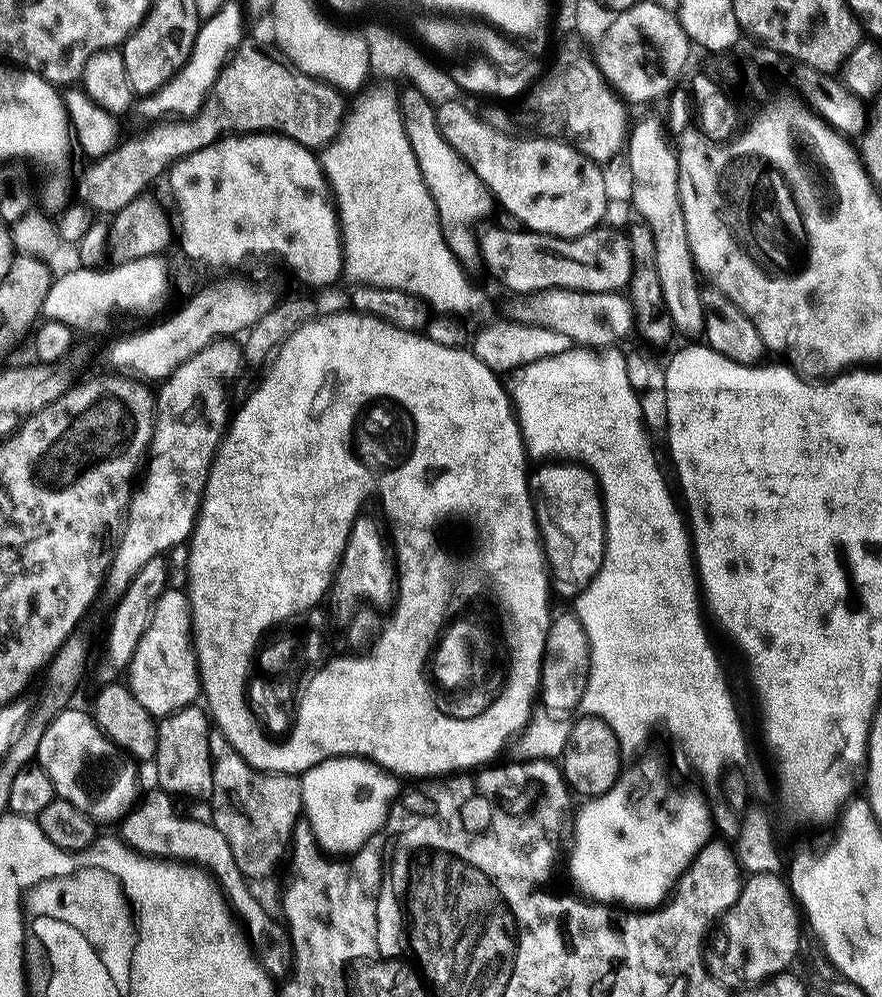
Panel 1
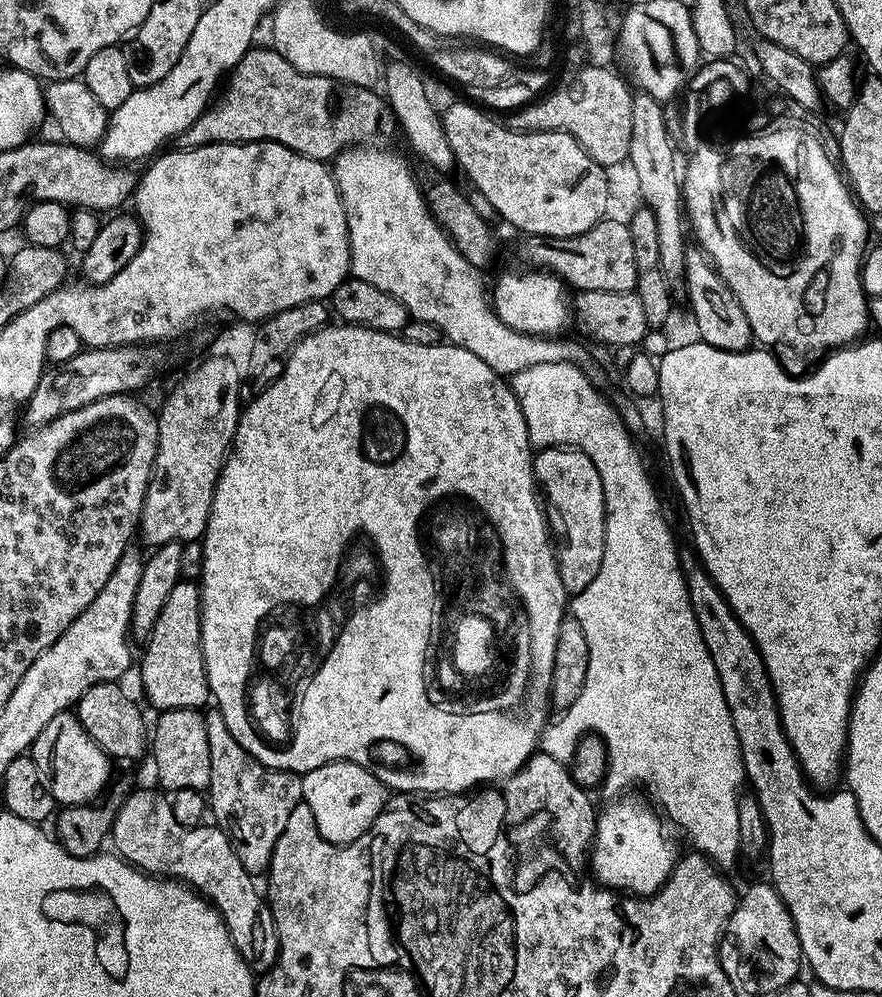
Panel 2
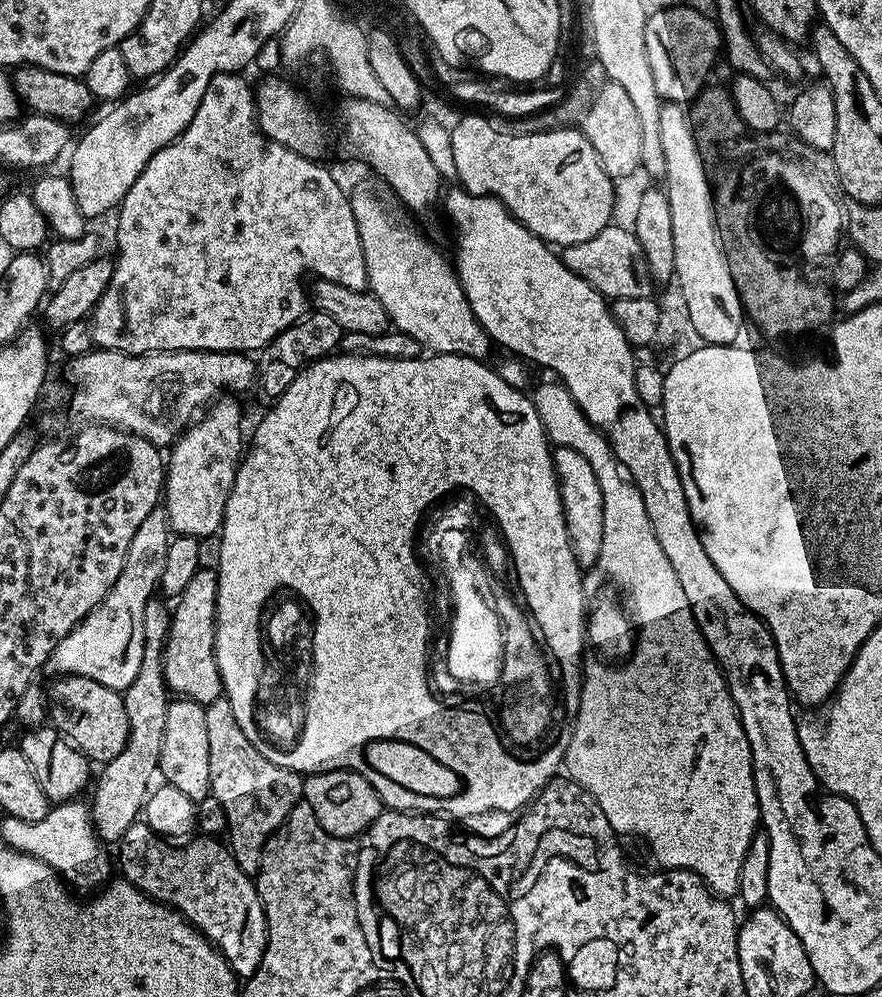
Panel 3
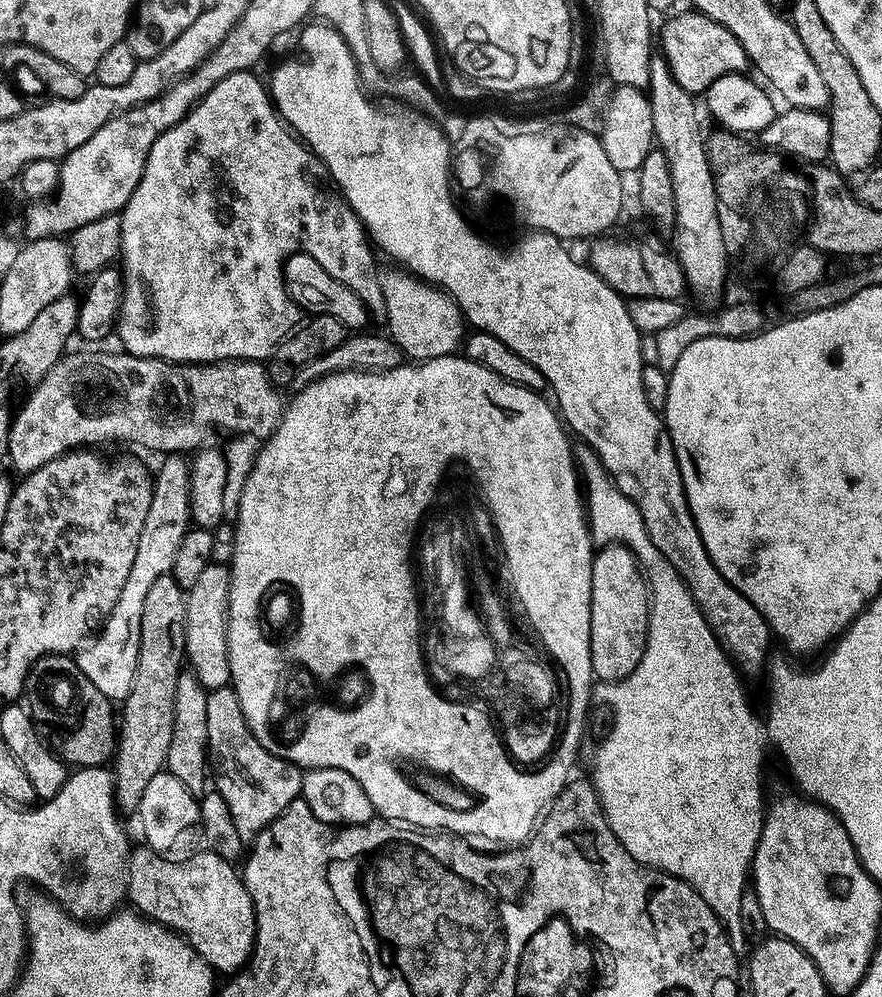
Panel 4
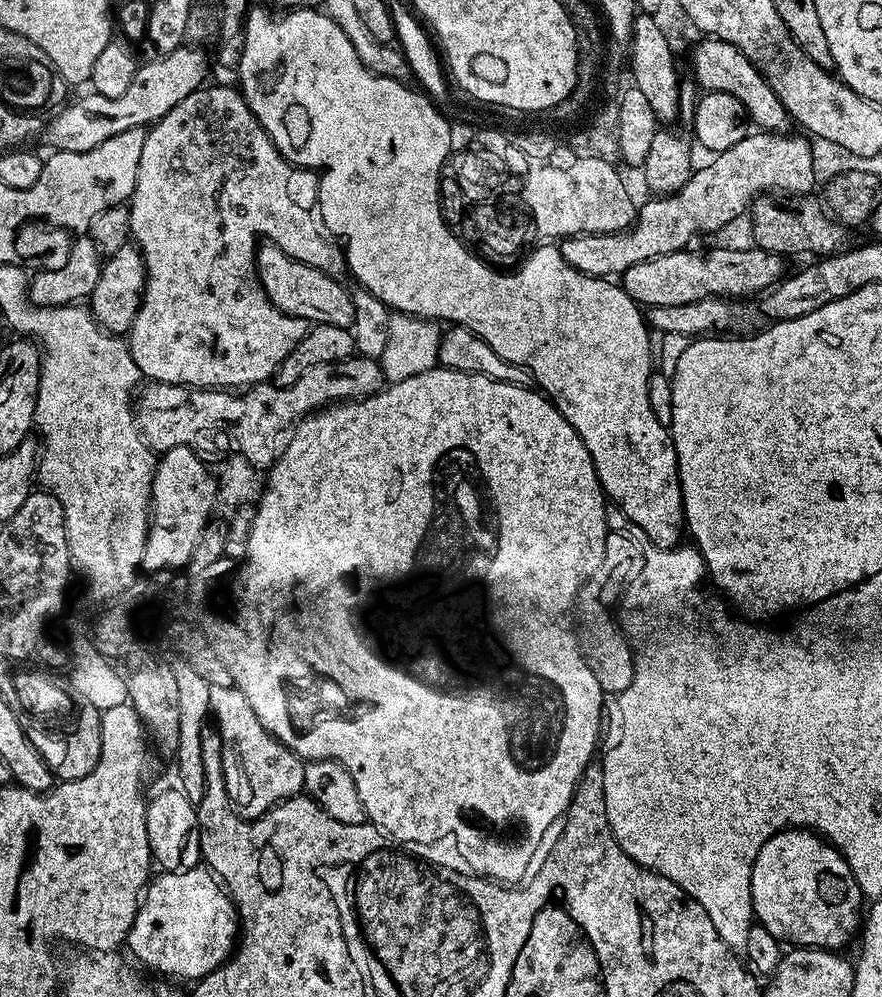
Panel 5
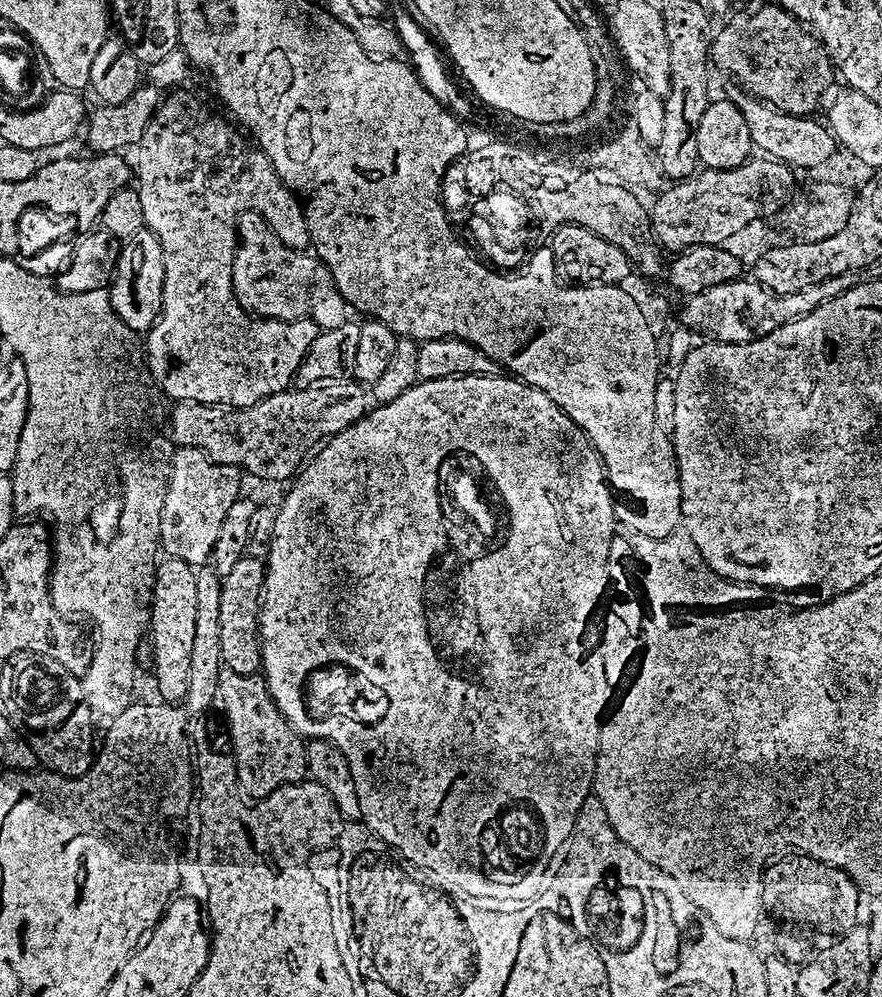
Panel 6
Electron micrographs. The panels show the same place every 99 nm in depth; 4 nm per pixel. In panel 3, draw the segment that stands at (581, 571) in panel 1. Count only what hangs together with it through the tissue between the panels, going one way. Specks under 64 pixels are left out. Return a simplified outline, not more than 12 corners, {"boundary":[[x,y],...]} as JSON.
{"boundary":[[557,445],[556,472],[571,553],[599,563],[601,486],[582,454]]}

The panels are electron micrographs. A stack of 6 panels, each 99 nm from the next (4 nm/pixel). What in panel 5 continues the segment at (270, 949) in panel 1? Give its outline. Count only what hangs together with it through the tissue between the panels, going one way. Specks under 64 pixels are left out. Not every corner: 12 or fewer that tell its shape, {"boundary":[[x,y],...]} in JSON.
{"boundary":[[207,867],[143,889],[126,948],[201,980],[237,947],[236,906]]}

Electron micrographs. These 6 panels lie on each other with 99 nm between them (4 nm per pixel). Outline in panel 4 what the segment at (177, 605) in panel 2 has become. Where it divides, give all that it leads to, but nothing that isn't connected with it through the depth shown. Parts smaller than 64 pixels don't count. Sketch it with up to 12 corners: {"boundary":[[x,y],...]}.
{"boundary":[[228,564],[186,589],[184,655],[205,690],[229,687]]}

